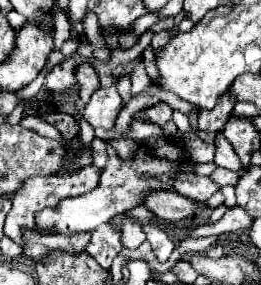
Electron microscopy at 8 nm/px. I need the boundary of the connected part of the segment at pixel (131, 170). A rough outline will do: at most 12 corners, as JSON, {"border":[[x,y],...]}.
{"border":[[149,137],[99,185],[37,213],[37,227],[93,231],[195,173],[181,137]]}

